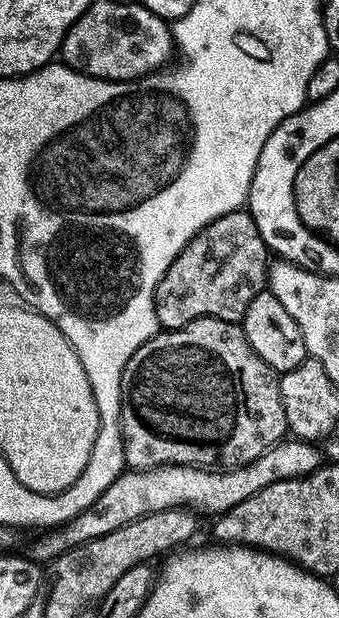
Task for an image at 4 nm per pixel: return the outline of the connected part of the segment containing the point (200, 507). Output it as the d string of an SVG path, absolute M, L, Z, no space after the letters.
M286 438L268 448L258 460L253 460L249 464L238 464L236 468L228 470L195 468L191 464L156 464L154 468L126 470L119 478L115 478L115 482L111 482L111 486L107 486L107 490L103 490L103 494L99 494L99 498L95 498L95 502L91 502L91 506L87 506L87 510L83 510L78 516L68 517L64 524L54 527L48 534L38 535L41 537L33 544L33 556L37 560L52 562L72 548L78 548L80 544L86 544L95 538L103 538L103 534L111 534L111 530L119 530L119 526L127 526L149 514L167 512L170 508L184 508L197 514L229 512L247 498L251 498L251 494L259 494L259 490L275 482L297 480L300 476L310 476L316 472L323 464L321 452L317 448L320 447L316 443L307 440Z

